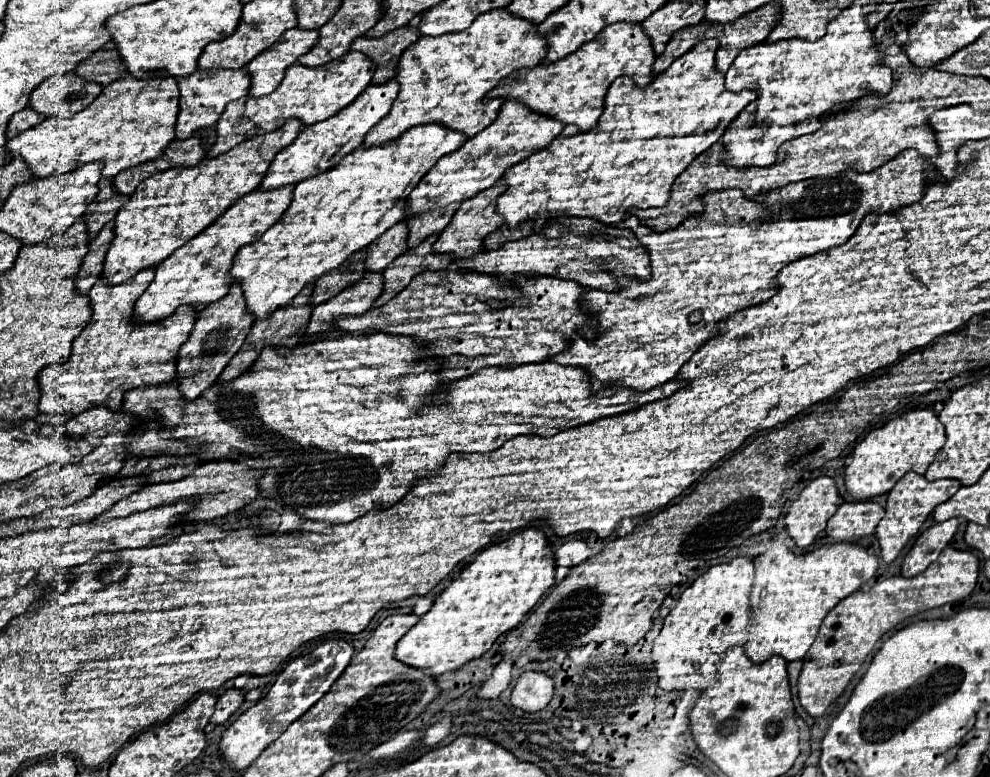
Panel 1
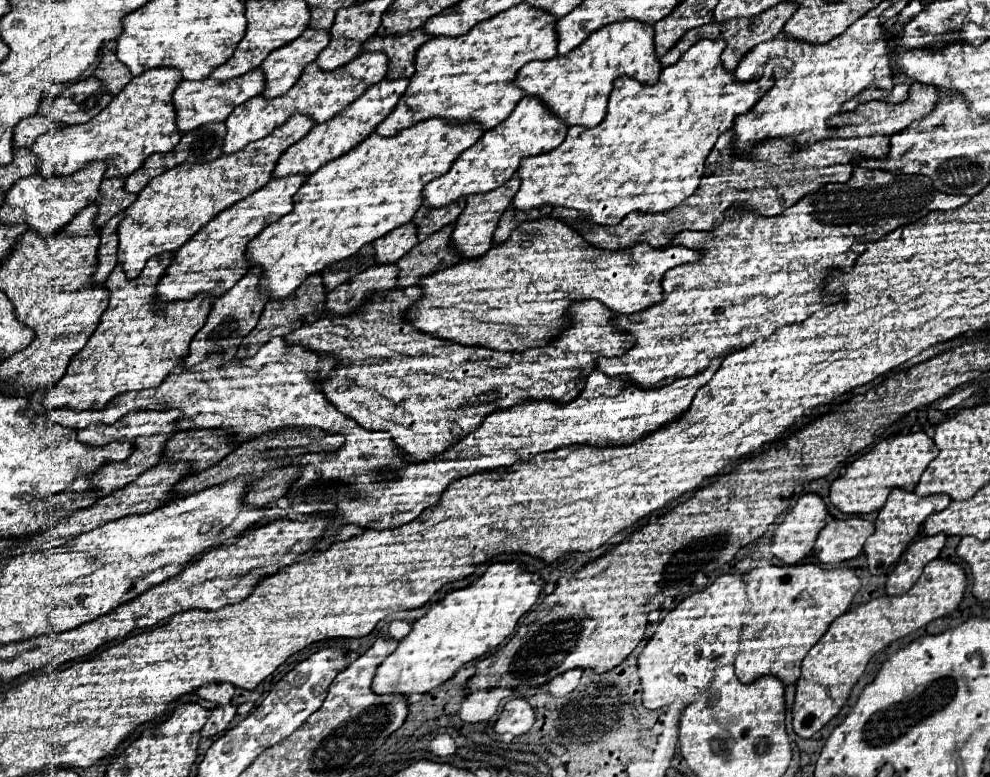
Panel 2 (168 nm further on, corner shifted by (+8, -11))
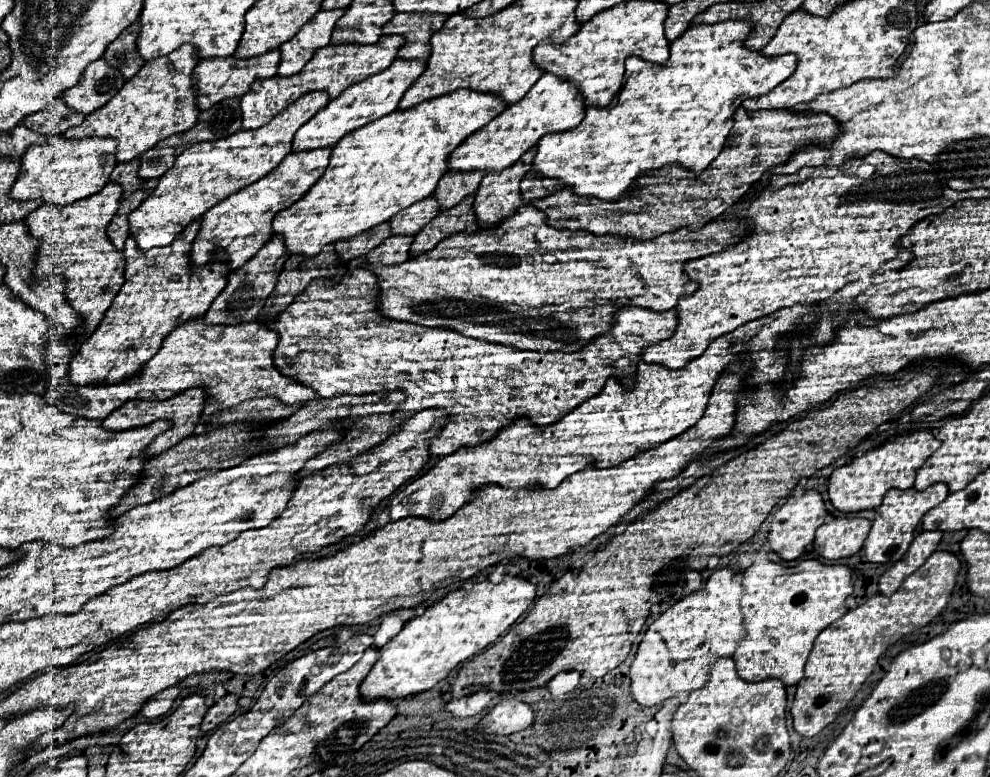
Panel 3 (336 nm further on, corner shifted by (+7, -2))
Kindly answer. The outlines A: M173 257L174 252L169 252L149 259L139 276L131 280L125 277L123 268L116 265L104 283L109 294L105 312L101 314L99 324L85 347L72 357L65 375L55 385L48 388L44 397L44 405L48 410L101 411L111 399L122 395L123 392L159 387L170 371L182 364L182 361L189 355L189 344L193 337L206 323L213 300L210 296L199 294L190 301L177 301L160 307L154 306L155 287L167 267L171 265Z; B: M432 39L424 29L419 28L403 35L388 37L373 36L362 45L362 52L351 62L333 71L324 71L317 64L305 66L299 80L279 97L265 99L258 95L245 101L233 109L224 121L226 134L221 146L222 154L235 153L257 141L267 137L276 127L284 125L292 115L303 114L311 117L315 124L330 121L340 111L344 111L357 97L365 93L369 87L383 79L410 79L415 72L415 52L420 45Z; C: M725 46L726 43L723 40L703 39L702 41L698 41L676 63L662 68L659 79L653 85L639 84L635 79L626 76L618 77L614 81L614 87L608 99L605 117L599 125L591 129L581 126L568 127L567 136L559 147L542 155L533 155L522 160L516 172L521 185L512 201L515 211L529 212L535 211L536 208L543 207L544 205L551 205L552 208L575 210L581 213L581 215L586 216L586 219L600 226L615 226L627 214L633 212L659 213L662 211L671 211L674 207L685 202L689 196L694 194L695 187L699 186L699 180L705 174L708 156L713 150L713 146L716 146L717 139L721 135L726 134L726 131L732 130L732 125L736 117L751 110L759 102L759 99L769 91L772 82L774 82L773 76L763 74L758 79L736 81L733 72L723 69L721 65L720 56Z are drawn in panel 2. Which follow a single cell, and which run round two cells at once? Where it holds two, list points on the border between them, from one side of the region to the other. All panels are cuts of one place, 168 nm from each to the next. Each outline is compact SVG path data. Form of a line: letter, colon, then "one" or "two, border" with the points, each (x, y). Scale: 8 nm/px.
A: one
B: two, border (362, 52), (380, 51), (385, 55), (387, 60), (386, 77)
C: one

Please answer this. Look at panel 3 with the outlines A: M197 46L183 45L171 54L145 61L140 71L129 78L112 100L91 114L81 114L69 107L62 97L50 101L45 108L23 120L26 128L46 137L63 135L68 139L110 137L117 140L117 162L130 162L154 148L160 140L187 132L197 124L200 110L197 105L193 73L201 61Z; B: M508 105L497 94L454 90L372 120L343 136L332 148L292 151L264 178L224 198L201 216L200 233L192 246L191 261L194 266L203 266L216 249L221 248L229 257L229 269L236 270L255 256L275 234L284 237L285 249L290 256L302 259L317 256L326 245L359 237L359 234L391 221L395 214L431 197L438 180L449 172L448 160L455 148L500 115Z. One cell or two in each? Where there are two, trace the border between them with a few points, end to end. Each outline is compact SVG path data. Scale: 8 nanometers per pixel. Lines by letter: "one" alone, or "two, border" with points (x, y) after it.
A: two, border (86, 115), (80, 123), (70, 127), (62, 134)
B: two, border (332, 148), (323, 174), (296, 201), (282, 209), (273, 218), (273, 234)

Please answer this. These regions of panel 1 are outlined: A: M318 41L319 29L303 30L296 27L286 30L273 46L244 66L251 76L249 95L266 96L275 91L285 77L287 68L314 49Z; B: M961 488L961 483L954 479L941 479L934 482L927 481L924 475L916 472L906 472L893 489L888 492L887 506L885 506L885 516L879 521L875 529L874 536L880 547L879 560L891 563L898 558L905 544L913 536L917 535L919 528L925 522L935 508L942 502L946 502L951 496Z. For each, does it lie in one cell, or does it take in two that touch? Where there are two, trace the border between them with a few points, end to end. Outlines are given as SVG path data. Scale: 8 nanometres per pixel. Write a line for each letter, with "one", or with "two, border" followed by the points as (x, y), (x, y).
A: one
B: one

